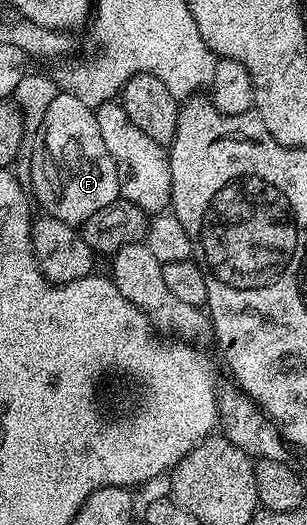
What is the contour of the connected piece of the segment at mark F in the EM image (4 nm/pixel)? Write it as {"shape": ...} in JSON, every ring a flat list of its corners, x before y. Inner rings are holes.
{"shape":[[57,92,50,108,46,108,46,116,42,116,42,124,34,136,36,142,30,146,32,155,32,185,31,193,34,202,40,206,49,218,57,218,67,226,83,227,94,212,102,212,110,204,114,204,120,198,118,188,118,172,114,164,114,156,110,156,105,142,102,140,102,131,98,129,98,120,93,107,82,104,78,96]]}

